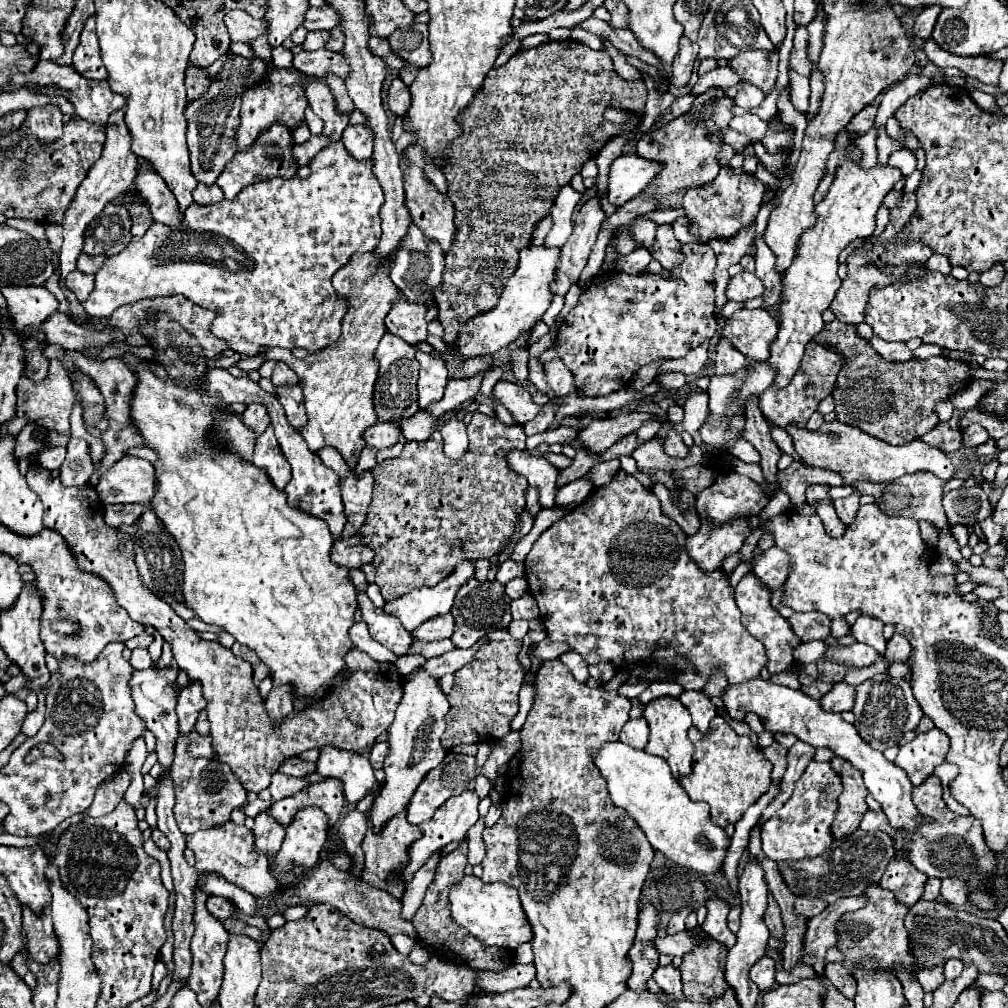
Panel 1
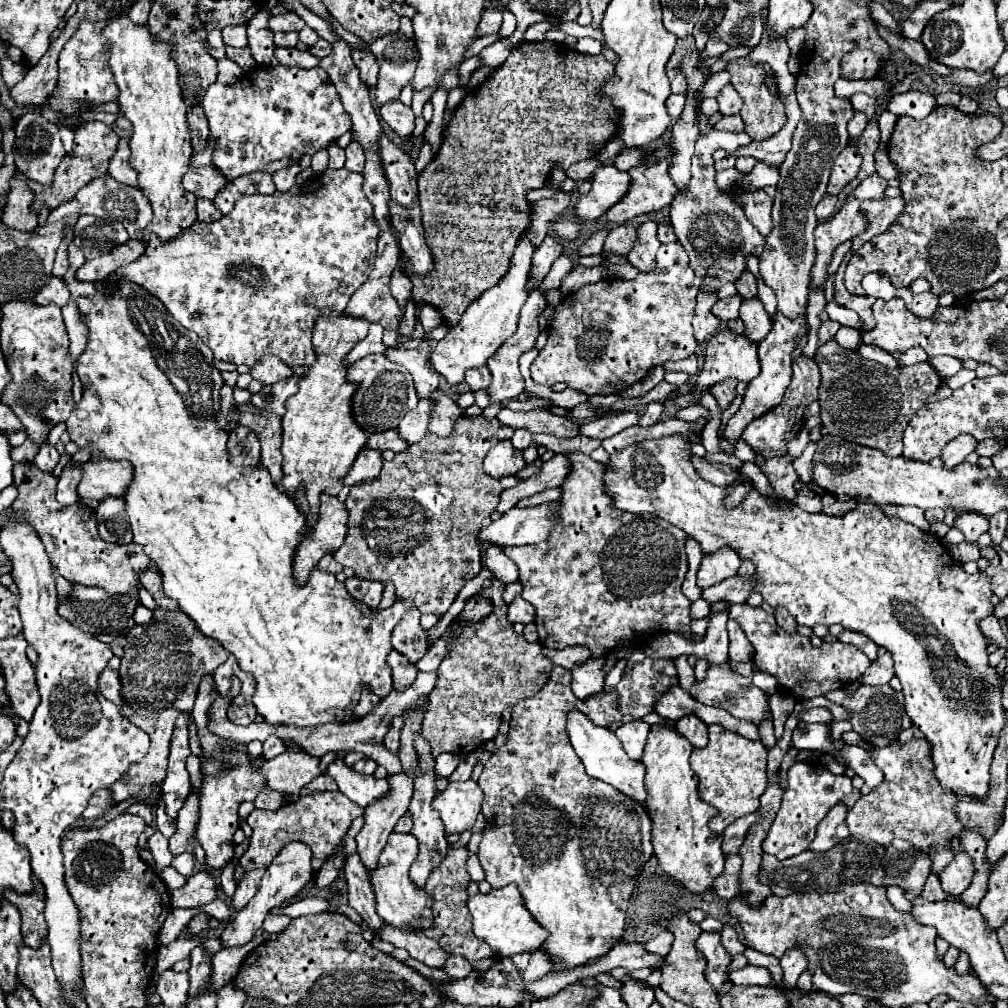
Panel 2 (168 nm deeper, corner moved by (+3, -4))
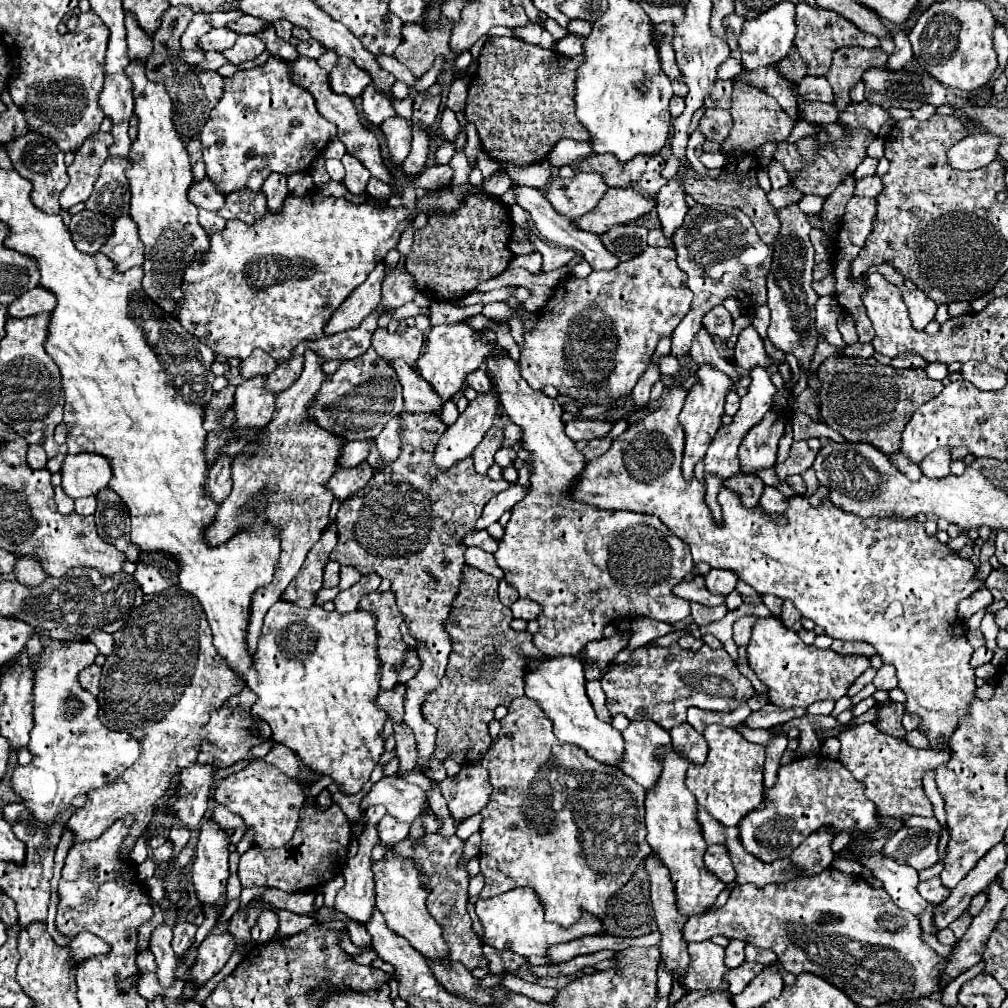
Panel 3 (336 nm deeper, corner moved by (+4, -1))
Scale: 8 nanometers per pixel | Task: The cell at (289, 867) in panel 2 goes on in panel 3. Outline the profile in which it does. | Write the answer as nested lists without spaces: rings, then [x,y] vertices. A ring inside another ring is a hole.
[[[229,931],[205,937],[205,941],[197,949],[197,959],[193,965],[191,981],[195,981],[197,985],[207,983],[215,973],[223,969],[223,965],[235,951],[235,945],[237,943],[233,935],[229,935]]]

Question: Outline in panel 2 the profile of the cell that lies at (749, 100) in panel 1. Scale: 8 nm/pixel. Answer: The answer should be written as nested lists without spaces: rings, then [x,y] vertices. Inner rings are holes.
[[[732,84],[724,86],[718,92],[716,100],[718,100],[718,112],[722,112],[722,114],[738,114],[738,110],[742,108],[742,100],[738,98],[738,92],[734,90]]]

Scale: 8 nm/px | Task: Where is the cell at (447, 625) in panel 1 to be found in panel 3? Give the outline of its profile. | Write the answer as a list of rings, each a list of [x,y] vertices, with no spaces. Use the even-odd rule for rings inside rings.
[[[373,591],[369,595],[365,595],[365,599],[361,599],[359,609],[367,609],[373,611],[377,615],[377,633],[379,633],[379,659],[383,661],[383,669],[381,669],[381,689],[391,689],[397,683],[397,675],[401,673],[401,663],[409,651],[409,645],[403,641],[403,635],[399,631],[399,625],[403,623],[403,615],[401,609],[397,607],[397,599],[393,595],[393,591]]]

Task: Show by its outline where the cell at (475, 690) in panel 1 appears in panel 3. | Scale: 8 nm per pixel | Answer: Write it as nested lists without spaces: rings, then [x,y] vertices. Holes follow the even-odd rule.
[[[475,567],[465,569],[465,579],[461,581],[461,589],[457,593],[457,599],[453,601],[453,611],[445,621],[445,631],[449,633],[453,647],[447,673],[441,687],[427,695],[423,703],[423,717],[437,727],[435,757],[451,757],[461,765],[471,763],[479,753],[489,749],[491,737],[487,733],[487,723],[493,719],[495,707],[509,705],[515,697],[521,697],[525,693],[525,653],[521,649],[521,643],[533,643],[531,633],[511,629],[513,615],[511,609],[505,609],[505,605],[497,597],[497,579]]]

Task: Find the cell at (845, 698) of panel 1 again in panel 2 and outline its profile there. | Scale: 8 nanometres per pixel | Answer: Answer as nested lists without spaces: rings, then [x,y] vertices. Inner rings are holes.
[[[810,708],[800,712],[800,722],[820,722],[820,724],[830,724],[832,716],[830,710],[826,708]]]

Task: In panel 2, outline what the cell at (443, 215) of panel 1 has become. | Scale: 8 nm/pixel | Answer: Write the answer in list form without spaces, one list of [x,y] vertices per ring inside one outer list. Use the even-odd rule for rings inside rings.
[[[386,136],[378,140],[378,156],[382,160],[384,176],[390,184],[390,198],[404,208],[412,208],[418,200],[416,168],[408,154],[396,148]]]

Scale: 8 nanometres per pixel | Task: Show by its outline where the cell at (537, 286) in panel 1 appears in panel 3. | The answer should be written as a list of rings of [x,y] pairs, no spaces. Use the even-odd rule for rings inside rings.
[[[455,323],[455,325],[439,325],[429,331],[425,353],[417,359],[419,375],[433,385],[433,389],[441,395],[443,401],[453,397],[461,391],[467,373],[481,367],[485,357],[493,351],[485,339],[481,339],[481,329],[473,329],[469,323]]]

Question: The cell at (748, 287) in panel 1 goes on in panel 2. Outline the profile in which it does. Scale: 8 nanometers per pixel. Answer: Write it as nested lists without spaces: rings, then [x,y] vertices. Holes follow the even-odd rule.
[[[740,294],[732,296],[732,298],[726,298],[726,300],[718,300],[714,306],[712,306],[712,314],[718,316],[720,320],[728,322],[728,320],[736,320],[738,318],[738,308],[742,304],[742,298]]]

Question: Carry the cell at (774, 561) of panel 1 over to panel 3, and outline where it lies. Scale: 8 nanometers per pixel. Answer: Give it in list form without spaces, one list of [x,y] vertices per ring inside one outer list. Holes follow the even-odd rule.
[[[695,577],[695,579],[683,579],[677,587],[673,587],[673,593],[679,595],[681,599],[687,599],[687,601],[697,601],[701,605],[707,605],[707,607],[713,607],[713,605],[721,605],[725,603],[725,595],[713,595],[709,593],[709,589],[705,587],[705,581],[703,577]]]

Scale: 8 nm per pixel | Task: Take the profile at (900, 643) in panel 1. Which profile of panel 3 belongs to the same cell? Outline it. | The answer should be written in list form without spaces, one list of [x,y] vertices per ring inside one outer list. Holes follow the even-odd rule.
[[[883,665],[883,667],[879,667],[879,669],[877,669],[877,675],[875,675],[875,679],[873,679],[873,685],[875,685],[877,689],[885,689],[885,691],[897,687],[895,667],[893,667],[893,665]]]

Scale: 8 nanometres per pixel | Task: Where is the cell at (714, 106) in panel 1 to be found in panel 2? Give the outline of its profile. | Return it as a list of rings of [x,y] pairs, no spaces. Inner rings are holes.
[[[664,146],[660,150],[656,150],[654,154],[658,154],[658,158],[662,158],[662,162],[658,162],[658,166],[636,166],[634,170],[630,170],[630,188],[628,192],[624,194],[624,198],[614,204],[612,208],[608,208],[600,218],[598,222],[614,222],[614,224],[624,224],[628,220],[632,220],[634,216],[640,216],[640,214],[648,214],[648,212],[656,212],[656,210],[662,210],[664,206],[670,206],[670,202],[674,200],[676,196],[676,190],[674,190],[674,182],[670,182],[670,176],[668,176],[668,168],[670,168],[670,146]]]

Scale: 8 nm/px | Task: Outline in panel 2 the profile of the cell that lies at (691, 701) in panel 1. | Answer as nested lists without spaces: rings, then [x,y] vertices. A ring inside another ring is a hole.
[[[696,716],[680,718],[676,722],[678,734],[682,734],[694,748],[702,748],[708,744],[708,726],[704,722],[698,722]]]

